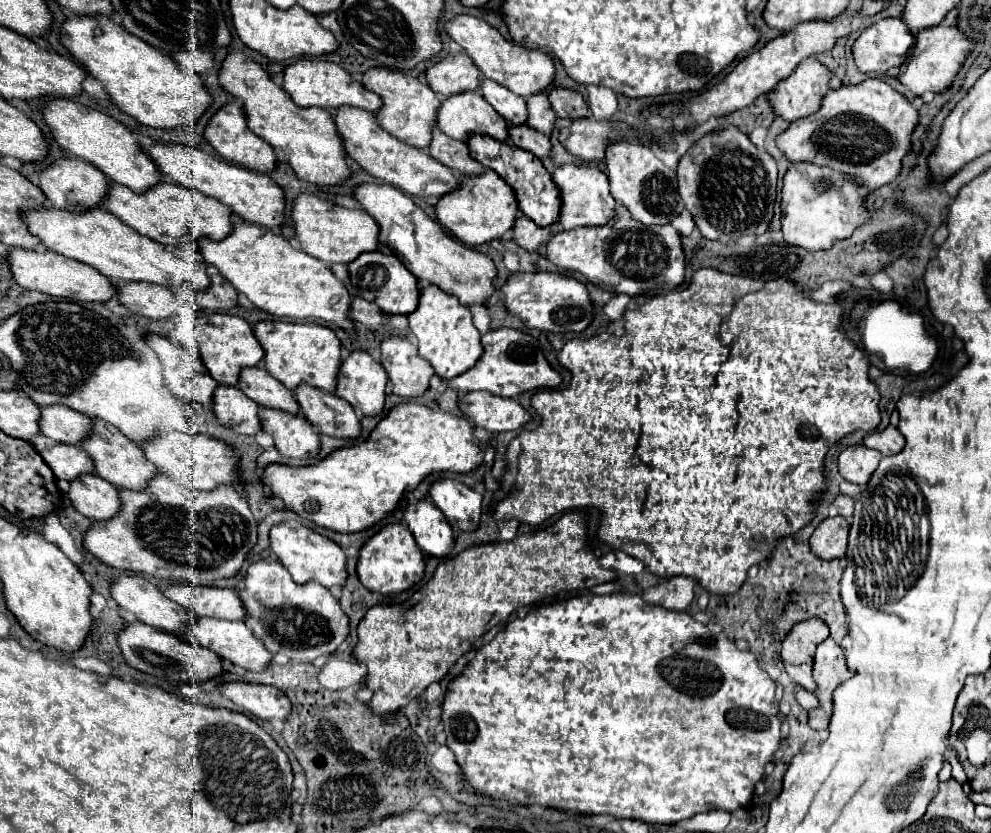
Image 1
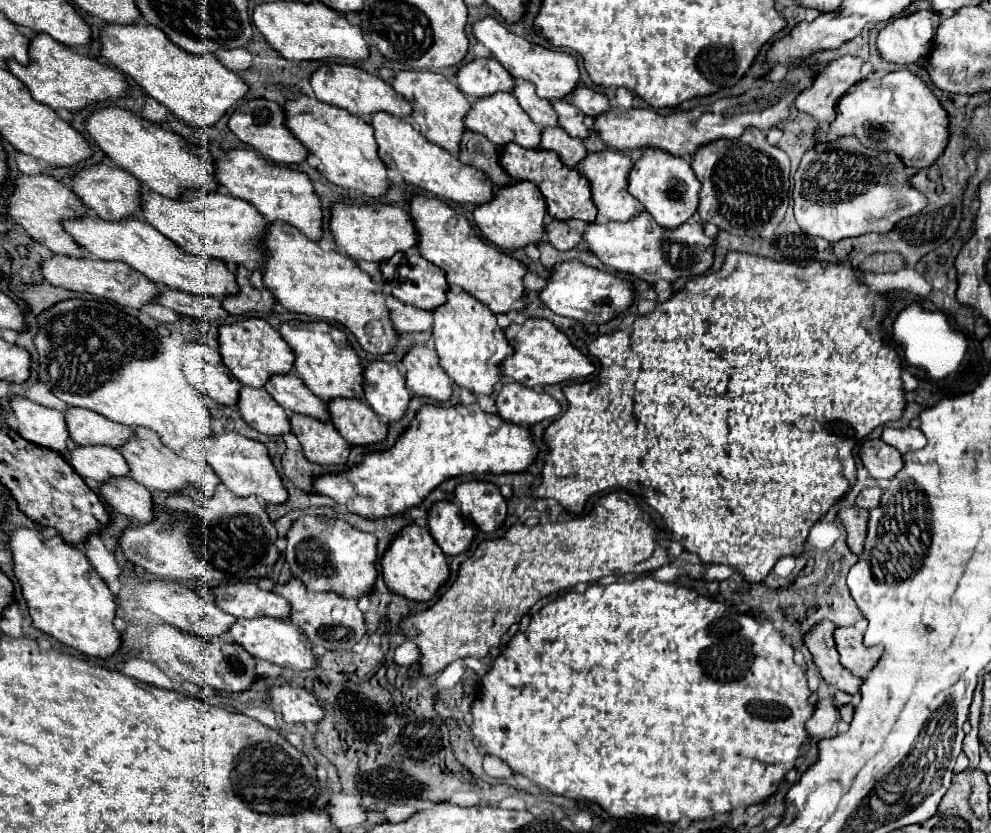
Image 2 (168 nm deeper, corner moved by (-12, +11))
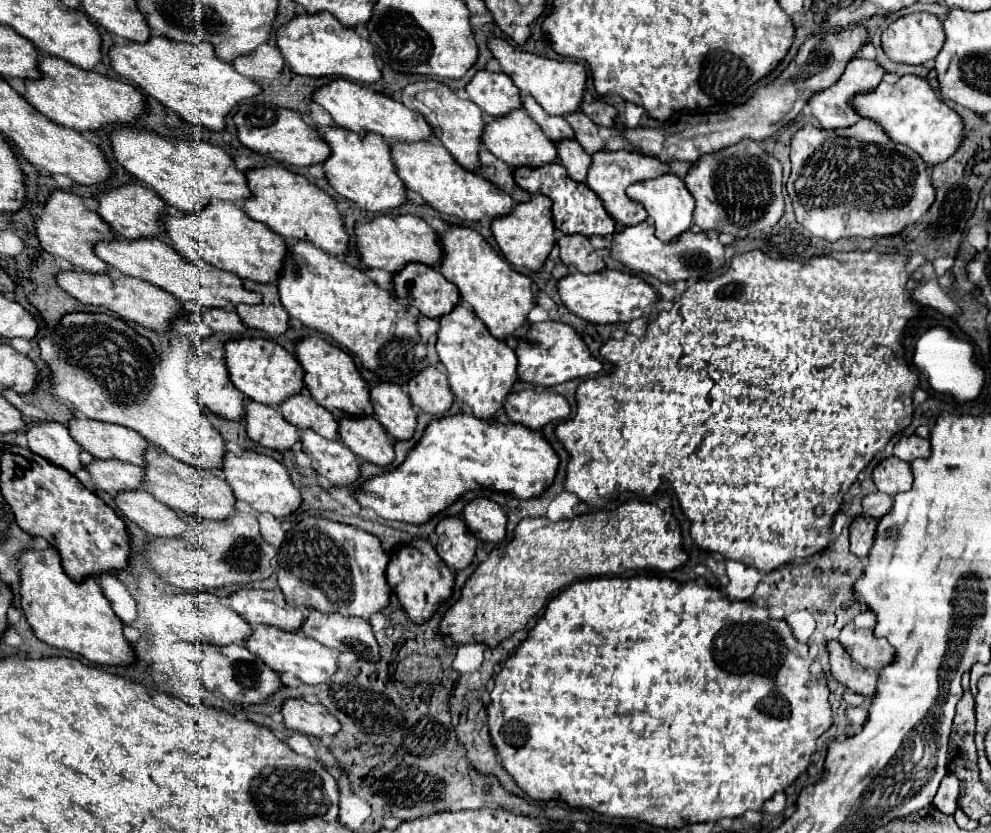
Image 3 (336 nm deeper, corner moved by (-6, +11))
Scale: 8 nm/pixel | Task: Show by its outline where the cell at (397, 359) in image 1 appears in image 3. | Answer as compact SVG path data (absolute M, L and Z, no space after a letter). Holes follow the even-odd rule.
M424 367L408 381L408 395L416 409L426 411L434 417L450 409L454 393L448 385L446 375L436 367Z

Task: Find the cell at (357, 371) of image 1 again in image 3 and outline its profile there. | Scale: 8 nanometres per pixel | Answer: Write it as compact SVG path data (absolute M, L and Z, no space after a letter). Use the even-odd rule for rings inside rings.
M376 383L370 389L374 417L392 439L410 439L416 429L416 411L410 397L396 383Z

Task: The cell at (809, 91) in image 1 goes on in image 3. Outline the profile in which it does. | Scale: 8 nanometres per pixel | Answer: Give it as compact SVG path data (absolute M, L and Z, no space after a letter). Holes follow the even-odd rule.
M854 57L854 61L850 61L842 73L842 77L830 87L824 89L822 93L814 93L814 97L810 97L810 101L806 103L806 107L810 109L812 117L818 119L818 123L824 129L836 129L836 127L850 127L858 121L858 115L852 109L852 97L864 91L874 89L884 77L884 69L876 63L876 61L868 61L868 59L860 59Z

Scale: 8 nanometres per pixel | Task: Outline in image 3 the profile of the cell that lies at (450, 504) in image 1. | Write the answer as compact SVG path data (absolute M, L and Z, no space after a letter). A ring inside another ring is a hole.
M486 497L472 499L462 513L468 529L482 541L500 543L506 537L506 513Z

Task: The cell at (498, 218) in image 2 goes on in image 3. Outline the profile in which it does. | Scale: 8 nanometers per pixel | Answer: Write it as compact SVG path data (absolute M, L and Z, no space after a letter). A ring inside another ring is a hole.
M532 195L530 201L514 205L514 209L508 215L494 217L492 219L492 235L504 253L504 257L516 265L516 267L526 267L530 271L538 271L548 257L552 245L556 243L554 237L554 223L552 223L552 213L550 213L552 201L544 195Z

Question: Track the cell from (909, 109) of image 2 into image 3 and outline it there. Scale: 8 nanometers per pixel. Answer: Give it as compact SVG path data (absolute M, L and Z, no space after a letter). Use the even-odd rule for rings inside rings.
M902 75L896 83L882 81L878 89L860 95L854 111L860 117L878 123L894 143L902 143L914 149L928 165L946 161L958 149L964 135L958 113L936 97L926 79L920 79L916 75Z

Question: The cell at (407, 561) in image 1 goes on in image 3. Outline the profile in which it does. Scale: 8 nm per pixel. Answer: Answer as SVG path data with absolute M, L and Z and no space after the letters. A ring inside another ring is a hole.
M414 545L400 547L392 561L388 561L386 567L386 579L392 589L392 593L398 597L400 605L406 609L406 613L412 617L414 623L424 623L432 617L438 603L448 599L452 595L454 585L454 573L448 569L448 565L442 565L442 559L438 553L432 553L432 561L424 561L424 555Z

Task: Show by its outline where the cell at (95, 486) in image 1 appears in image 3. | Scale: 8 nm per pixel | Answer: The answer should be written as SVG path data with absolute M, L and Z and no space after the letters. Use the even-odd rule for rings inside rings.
M142 489L116 493L114 503L124 517L128 517L152 537L180 537L190 531L186 521L176 515L176 511L162 505Z

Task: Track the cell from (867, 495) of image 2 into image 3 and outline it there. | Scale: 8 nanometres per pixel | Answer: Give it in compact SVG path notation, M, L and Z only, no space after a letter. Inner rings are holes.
M880 491L864 495L862 497L862 509L864 509L864 515L878 519L892 509L892 497L886 493L880 493Z

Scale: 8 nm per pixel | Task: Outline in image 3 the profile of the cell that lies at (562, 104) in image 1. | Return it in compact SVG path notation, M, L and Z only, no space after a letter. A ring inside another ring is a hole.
M582 101L580 111L586 113L596 125L602 125L602 127L614 125L614 119L616 119L616 109L604 101L592 101L592 103Z

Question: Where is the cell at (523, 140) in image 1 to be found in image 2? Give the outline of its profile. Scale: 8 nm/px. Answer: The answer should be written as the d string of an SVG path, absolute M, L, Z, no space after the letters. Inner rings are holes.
M560 127L542 131L542 149L558 153L560 161L570 169L574 169L588 155L588 151L584 149L584 143L580 139L570 137Z

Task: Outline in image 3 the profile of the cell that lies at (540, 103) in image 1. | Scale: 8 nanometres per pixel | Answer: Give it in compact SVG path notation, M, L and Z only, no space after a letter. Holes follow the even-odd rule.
M574 111L574 113L566 115L564 119L574 129L574 139L586 149L586 153L592 155L592 153L604 149L604 141L598 137L596 125L582 111Z

